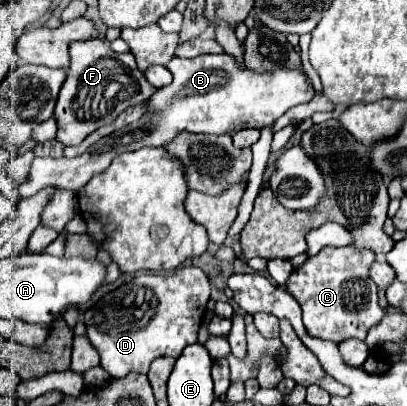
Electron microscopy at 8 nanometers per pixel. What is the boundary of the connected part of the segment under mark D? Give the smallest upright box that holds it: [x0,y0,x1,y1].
[85,267,209,377]

